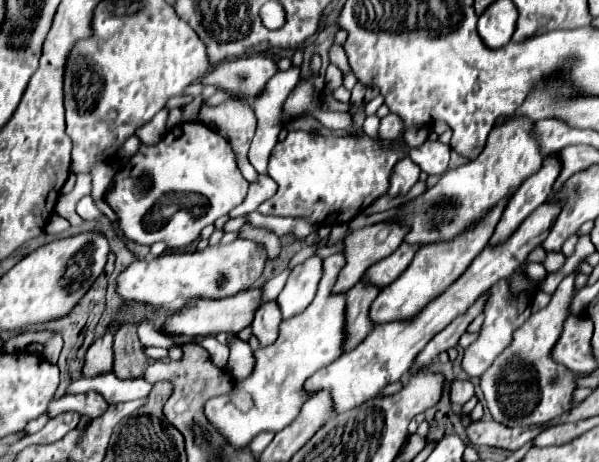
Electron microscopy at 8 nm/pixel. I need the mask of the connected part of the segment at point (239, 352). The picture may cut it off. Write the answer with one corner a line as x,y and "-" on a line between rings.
233,342
229,344
231,348
231,354
229,354
229,362
227,362
227,372
233,376
233,378
245,378
251,374
253,370
253,364
255,364
255,358
253,358
253,350
247,342

